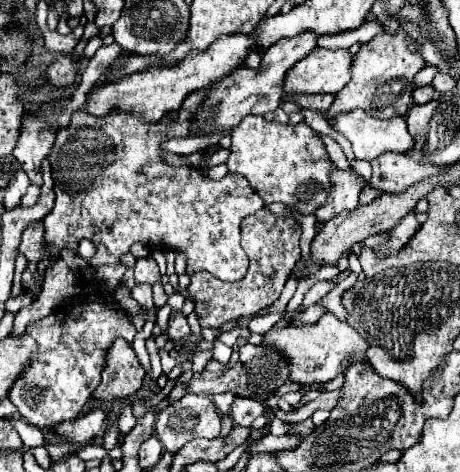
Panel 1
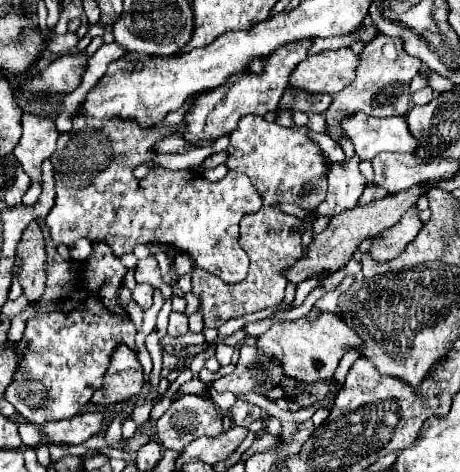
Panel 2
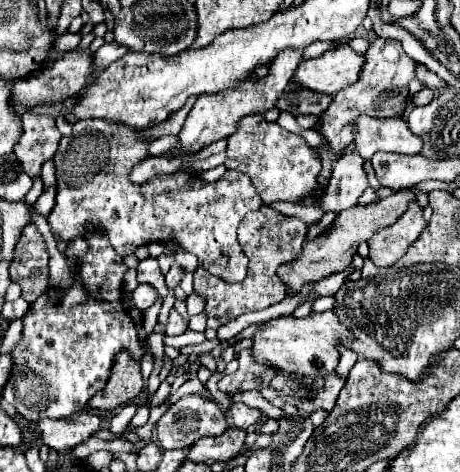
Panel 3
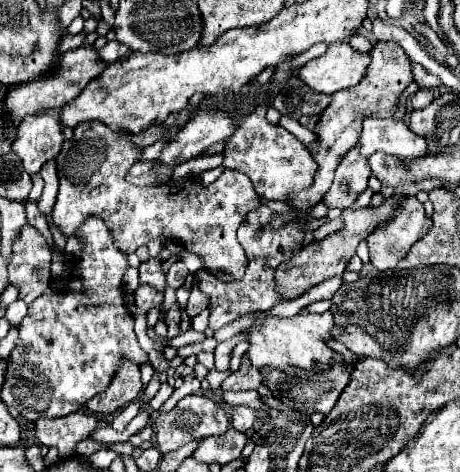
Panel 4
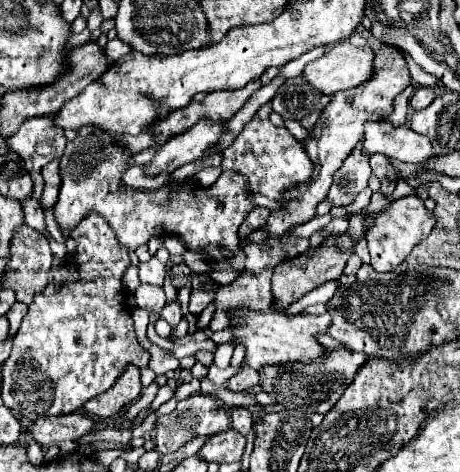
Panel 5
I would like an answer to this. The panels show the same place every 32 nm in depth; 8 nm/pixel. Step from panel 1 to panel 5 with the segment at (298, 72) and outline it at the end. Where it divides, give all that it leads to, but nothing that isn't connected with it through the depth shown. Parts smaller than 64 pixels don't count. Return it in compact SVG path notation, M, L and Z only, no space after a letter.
M340 42L332 44L324 56L310 62L302 76L318 92L332 96L338 90L356 88L368 80L372 74L372 60L372 48L356 48L350 42Z

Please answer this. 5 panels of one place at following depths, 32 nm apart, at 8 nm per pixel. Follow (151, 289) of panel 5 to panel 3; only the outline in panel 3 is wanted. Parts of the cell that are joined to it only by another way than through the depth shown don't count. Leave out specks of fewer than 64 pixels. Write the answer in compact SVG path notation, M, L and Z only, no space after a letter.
M138 284L138 288L132 292L132 300L140 310L146 310L154 304L156 300L156 290L148 284Z

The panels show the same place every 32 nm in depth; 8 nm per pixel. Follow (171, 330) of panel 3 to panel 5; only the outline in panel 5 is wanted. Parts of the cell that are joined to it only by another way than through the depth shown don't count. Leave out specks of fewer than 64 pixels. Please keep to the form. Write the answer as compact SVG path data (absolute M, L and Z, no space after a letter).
M178 300L170 302L160 314L162 314L162 318L172 326L172 330L174 330L176 324L182 320L182 312L180 312L180 306L178 306Z

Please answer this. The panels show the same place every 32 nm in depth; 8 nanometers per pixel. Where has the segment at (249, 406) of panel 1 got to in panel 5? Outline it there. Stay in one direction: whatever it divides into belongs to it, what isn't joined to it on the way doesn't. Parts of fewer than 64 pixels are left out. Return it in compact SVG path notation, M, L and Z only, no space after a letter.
M242 406L232 408L232 412L230 412L230 426L246 436L252 430L252 426L254 426L252 412L248 408L242 408Z

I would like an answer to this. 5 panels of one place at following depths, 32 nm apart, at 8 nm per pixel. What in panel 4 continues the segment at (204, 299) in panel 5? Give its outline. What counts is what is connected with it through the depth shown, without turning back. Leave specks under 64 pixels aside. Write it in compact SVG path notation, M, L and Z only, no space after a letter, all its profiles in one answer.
M194 288L192 294L190 294L190 298L188 298L188 306L186 306L188 316L196 316L196 314L200 314L202 310L206 310L206 306L208 306L208 296Z

